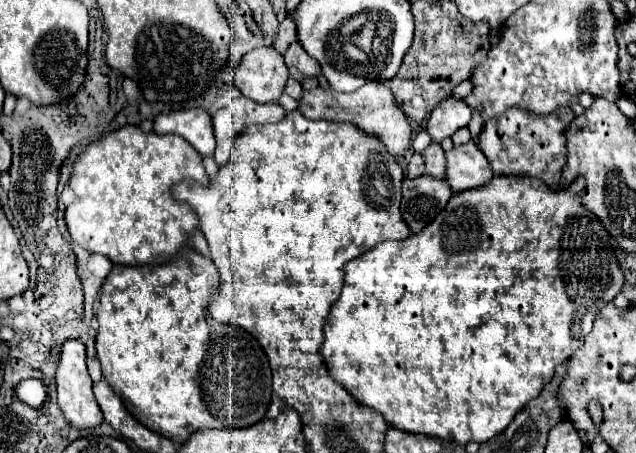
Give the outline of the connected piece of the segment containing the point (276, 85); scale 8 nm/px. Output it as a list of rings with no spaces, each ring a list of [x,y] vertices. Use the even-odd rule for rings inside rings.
[[[260,47],[242,59],[234,83],[244,97],[256,103],[278,103],[288,77],[284,57],[274,47]]]

